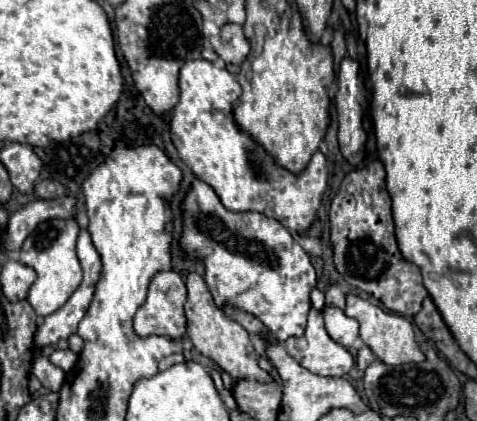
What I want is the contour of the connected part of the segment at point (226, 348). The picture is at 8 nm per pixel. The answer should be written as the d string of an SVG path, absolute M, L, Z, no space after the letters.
M196 272L188 274L186 288L188 288L188 300L184 306L186 308L186 320L188 320L186 334L188 334L190 342L194 344L194 348L200 354L214 360L224 372L228 372L232 376L232 380L272 382L272 376L258 366L258 354L250 342L250 334L238 322L234 322L220 308L214 306L212 294L210 294L204 278Z

